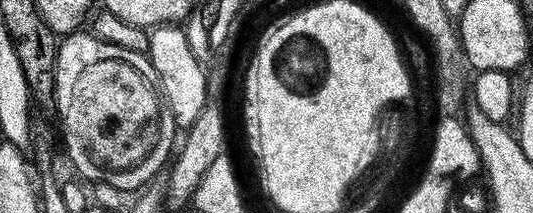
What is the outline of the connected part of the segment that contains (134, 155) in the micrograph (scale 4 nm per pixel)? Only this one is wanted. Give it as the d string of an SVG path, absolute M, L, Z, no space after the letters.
M93 31L72 32L59 43L52 100L58 107L59 118L62 119L62 140L66 143L66 156L74 163L75 170L83 176L83 181L107 183L130 194L133 188L141 190L151 183L157 177L154 175L162 167L167 167L175 151L176 125L163 99L159 78L149 56L110 44Z

